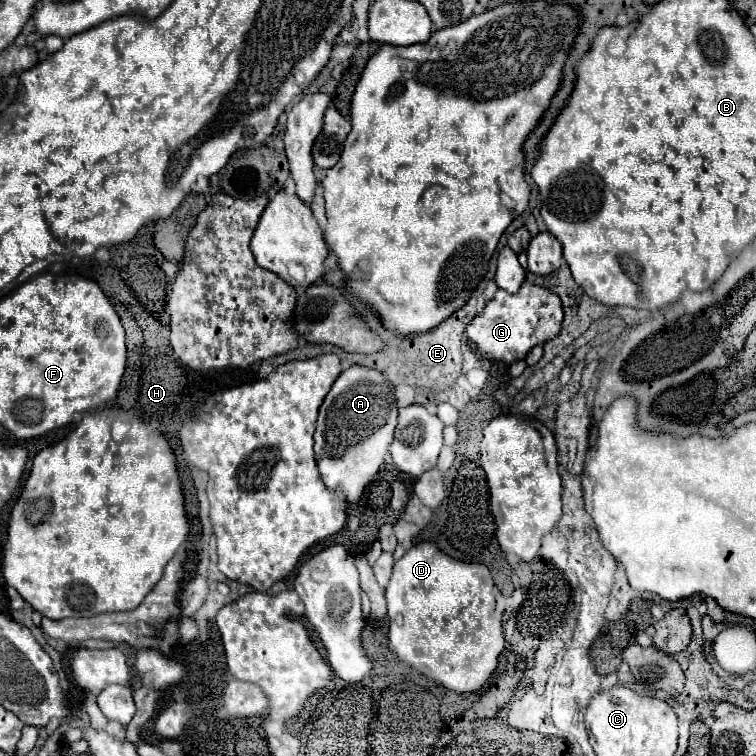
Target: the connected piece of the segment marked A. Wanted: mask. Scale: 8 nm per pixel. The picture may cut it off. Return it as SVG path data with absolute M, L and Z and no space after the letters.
M350 366L332 384L318 414L318 426L314 432L314 454L322 482L328 490L344 494L346 502L360 502L366 486L373 480L384 454L394 440L398 408L394 398L394 386L372 368Z

